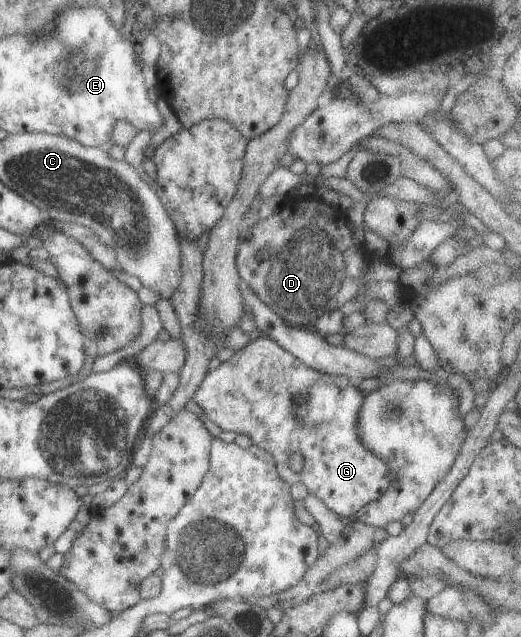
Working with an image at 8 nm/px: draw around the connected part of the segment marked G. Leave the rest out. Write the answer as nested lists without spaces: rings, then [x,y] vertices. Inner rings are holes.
[[[257,335],[253,342],[249,342],[249,346],[237,350],[229,360],[220,362],[217,368],[208,371],[199,382],[197,390],[193,392],[192,400],[215,426],[235,434],[245,434],[259,448],[270,453],[278,475],[288,485],[301,482],[311,495],[323,502],[323,506],[330,513],[353,518],[359,508],[363,508],[389,488],[391,480],[395,478],[395,472],[381,456],[369,452],[359,440],[357,418],[366,394],[354,385],[357,380],[343,377],[345,386],[339,390],[337,396],[337,390],[329,386],[329,377],[330,375],[324,375],[305,366],[274,340]],[[297,388],[303,388],[303,392],[300,391],[303,398],[301,404],[293,406],[291,396],[293,392],[297,392]],[[295,450],[303,460],[303,467],[299,472],[292,471],[288,466],[287,454]]]

